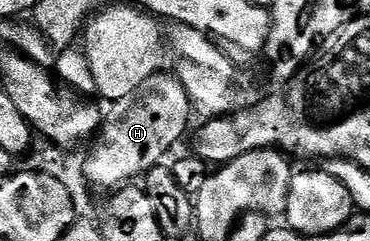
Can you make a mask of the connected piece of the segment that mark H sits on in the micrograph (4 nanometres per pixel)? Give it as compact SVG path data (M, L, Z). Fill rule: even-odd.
M161 70L142 82L129 96L115 101L109 112L105 111L98 135L91 141L84 176L96 188L115 190L125 187L137 176L143 177L180 139L188 128L190 105L184 83L179 75L167 76Z

